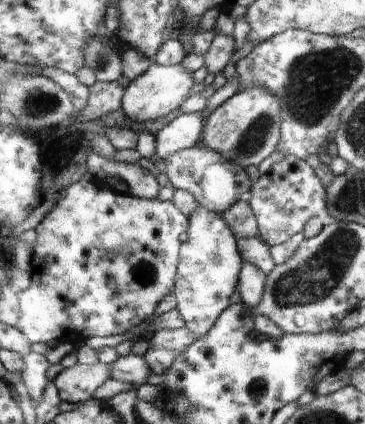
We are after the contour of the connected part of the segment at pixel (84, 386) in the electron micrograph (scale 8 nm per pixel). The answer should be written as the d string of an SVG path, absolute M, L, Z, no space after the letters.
M77 362L73 367L64 368L52 378L61 401L81 404L94 399L96 389L110 378L109 364L102 362L87 366Z

